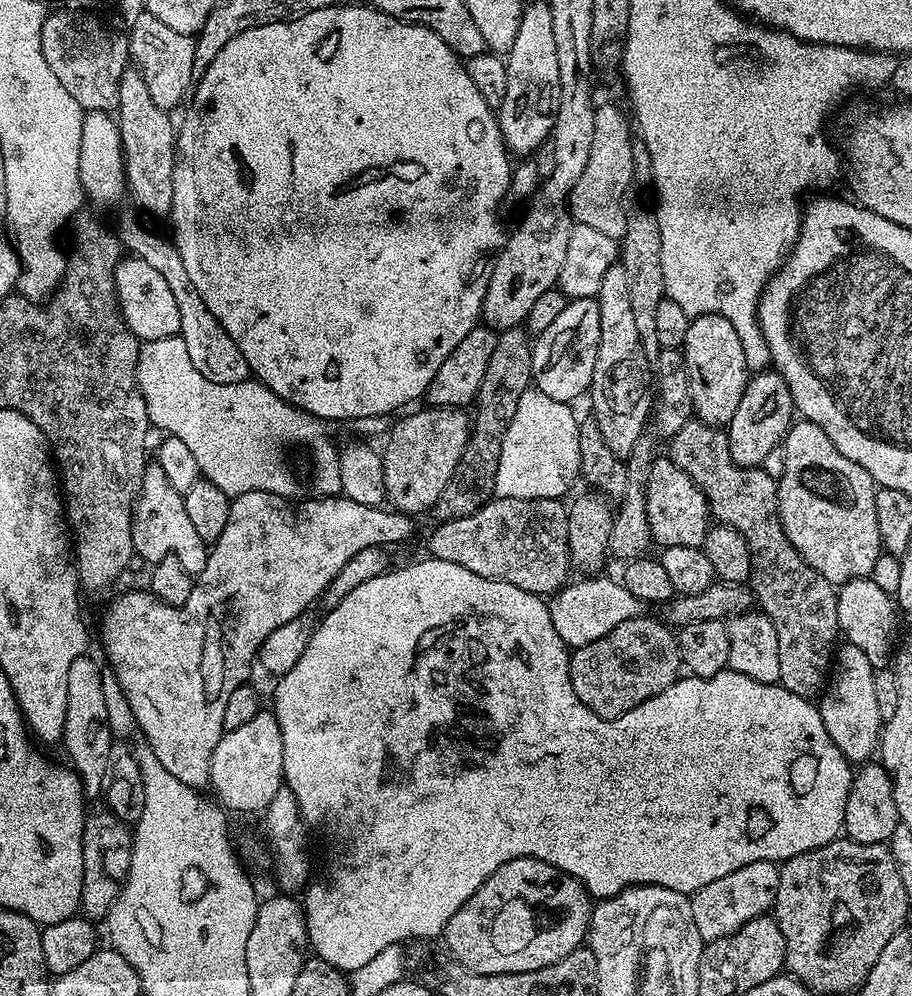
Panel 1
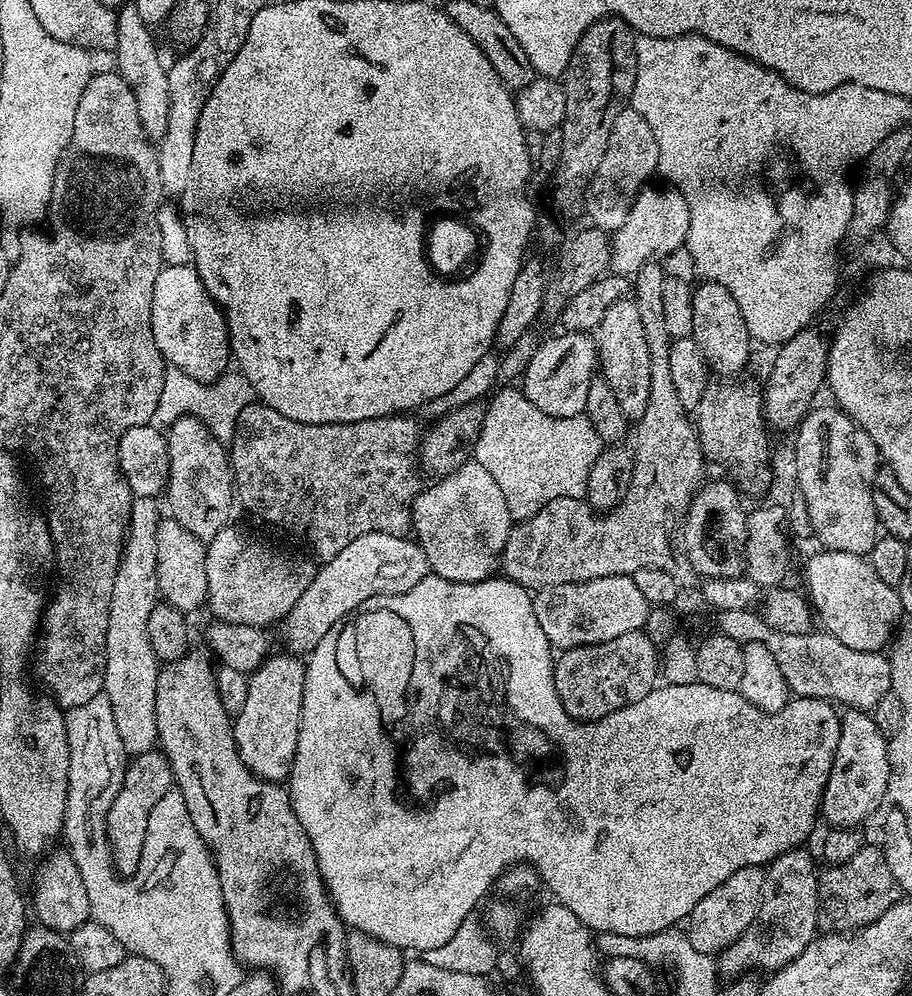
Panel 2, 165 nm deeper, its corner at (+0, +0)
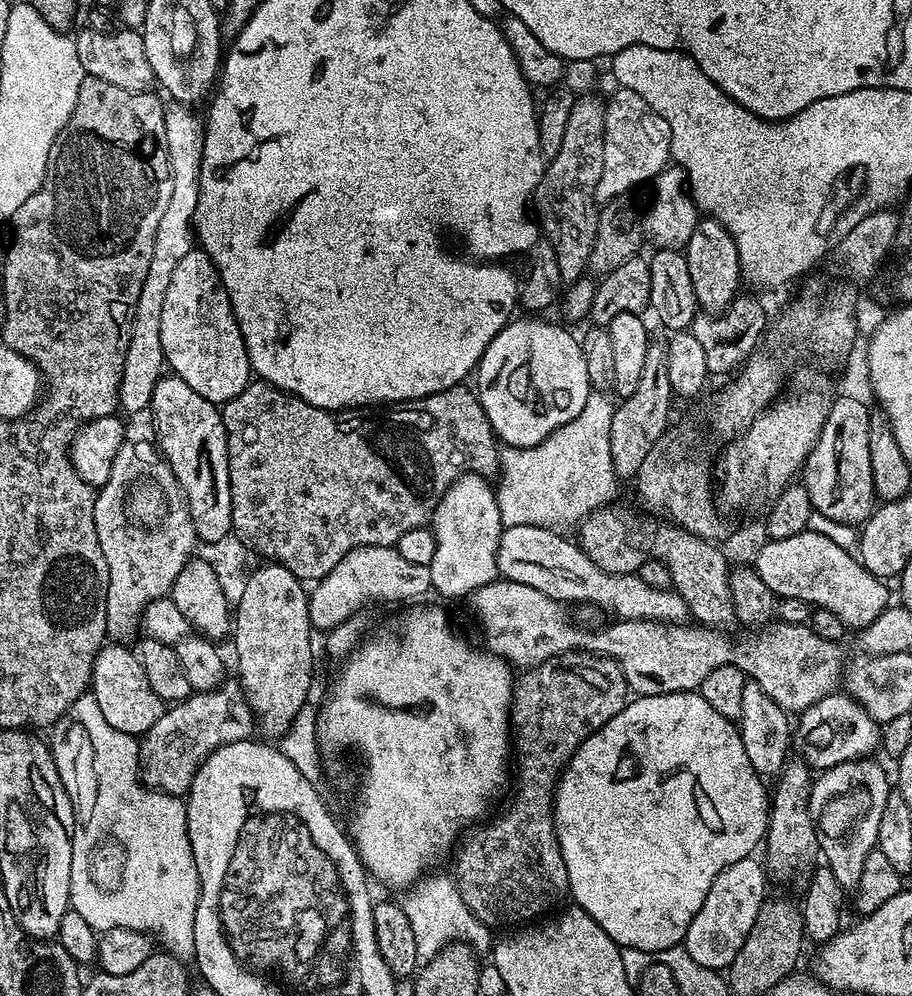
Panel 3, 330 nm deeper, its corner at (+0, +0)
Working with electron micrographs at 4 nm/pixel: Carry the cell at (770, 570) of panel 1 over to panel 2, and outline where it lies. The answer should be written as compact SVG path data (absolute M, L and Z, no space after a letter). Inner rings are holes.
M710 382L706 390L702 390L702 402L698 402L694 413L696 436L700 439L700 448L704 452L705 461L716 464L725 464L733 472L735 483L741 489L760 488L769 483L769 429L763 417L762 392L759 387L752 384L734 384L738 382Z

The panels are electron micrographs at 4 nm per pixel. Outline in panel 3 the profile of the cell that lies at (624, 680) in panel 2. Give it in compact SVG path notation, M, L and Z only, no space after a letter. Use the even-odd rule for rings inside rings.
M581 651L567 652L537 664L535 668L527 669L521 676L524 677L515 681L510 709L514 752L516 748L517 792L513 794L508 809L501 816L493 815L487 822L469 827L459 837L458 847L454 852L456 888L474 917L491 930L508 930L513 926L539 921L557 907L555 904L563 896L569 895L566 862L562 862L562 850L556 837L556 786L560 782L564 767L568 765L581 742L590 738L590 734L594 734L602 726L606 726L606 722L617 716L630 699L626 678L618 662L611 656L597 656Z

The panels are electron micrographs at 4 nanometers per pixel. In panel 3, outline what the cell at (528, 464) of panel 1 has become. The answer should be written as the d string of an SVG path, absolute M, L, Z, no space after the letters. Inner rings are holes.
M600 390L589 391L586 398L586 406L582 410L582 414L578 414L578 418L574 418L570 422L566 422L566 426L555 428L549 436L542 442L538 442L538 446L530 446L529 448L509 448L507 446L500 448L500 466L498 469L498 481L500 486L495 489L498 502L498 510L501 511L501 522L504 528L510 526L542 526L543 528L555 528L557 530L568 530L571 526L579 525L581 520L585 520L590 513L598 511L600 508L607 508L613 503L612 500L616 496L616 483L618 477L614 470L614 458L610 456L610 422L614 418L614 400L611 395L605 394Z

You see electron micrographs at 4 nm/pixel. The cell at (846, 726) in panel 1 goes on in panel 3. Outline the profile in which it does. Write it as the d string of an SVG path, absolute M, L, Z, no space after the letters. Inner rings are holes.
M861 758L823 769L815 777L810 796L810 814L826 866L834 870L838 886L854 890L862 878L866 858L876 848L878 825L890 791L888 772L876 758Z

